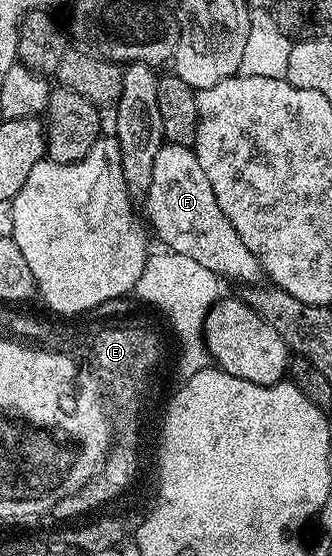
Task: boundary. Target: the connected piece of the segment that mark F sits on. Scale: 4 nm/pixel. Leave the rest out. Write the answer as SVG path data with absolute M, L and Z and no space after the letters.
M167 142L155 157L155 175L148 188L146 221L150 229L164 242L172 254L189 256L197 264L209 268L209 272L218 274L220 279L240 278L243 284L255 284L260 281L261 267L259 258L249 248L221 212L217 196L213 196L213 187L190 146Z

